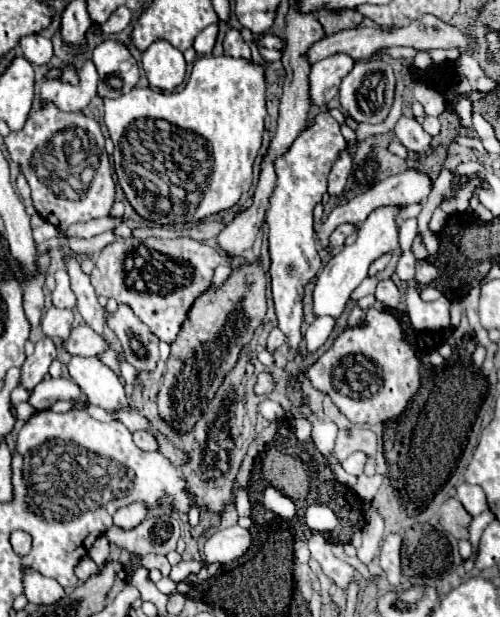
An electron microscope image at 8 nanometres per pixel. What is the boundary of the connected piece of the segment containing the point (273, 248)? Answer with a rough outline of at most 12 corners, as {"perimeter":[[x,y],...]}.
{"perimeter":[[322,110],[274,160],[266,210],[278,328],[300,346],[322,262],[312,210],[340,124]]}

